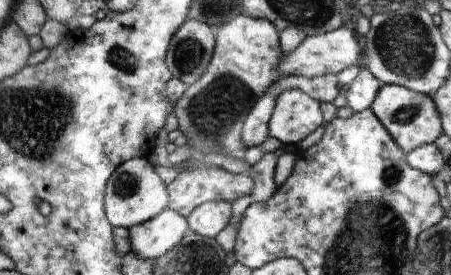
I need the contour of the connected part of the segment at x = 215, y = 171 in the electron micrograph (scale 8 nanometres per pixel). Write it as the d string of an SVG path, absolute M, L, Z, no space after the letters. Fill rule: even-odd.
M205 165L201 167L192 166L190 170L182 170L176 176L173 182L168 184L168 192L171 194L171 208L178 212L180 216L187 218L196 207L202 206L208 201L226 201L233 203L234 200L242 196L251 194L252 177L242 174L235 174L226 171L226 169Z

